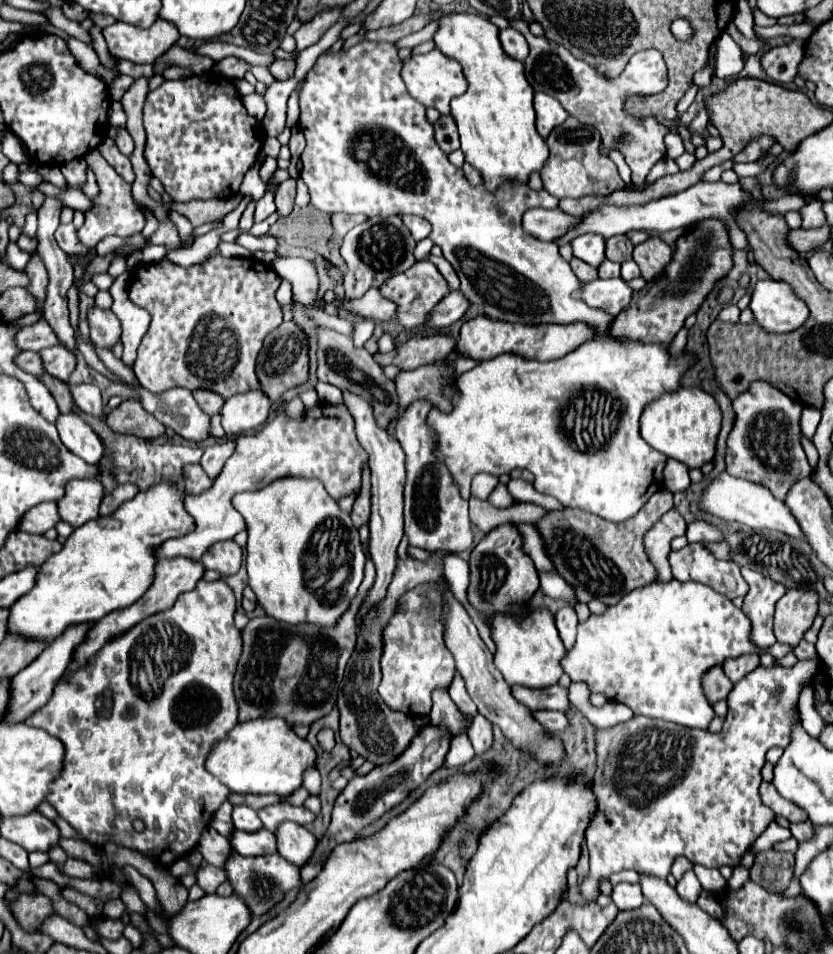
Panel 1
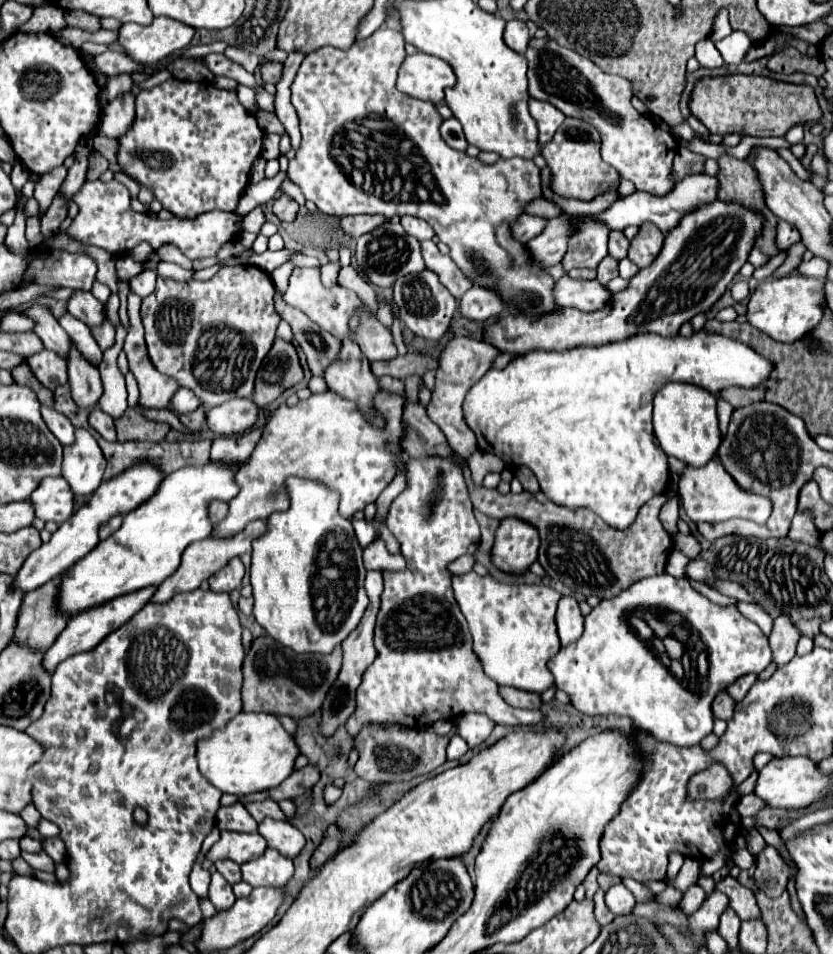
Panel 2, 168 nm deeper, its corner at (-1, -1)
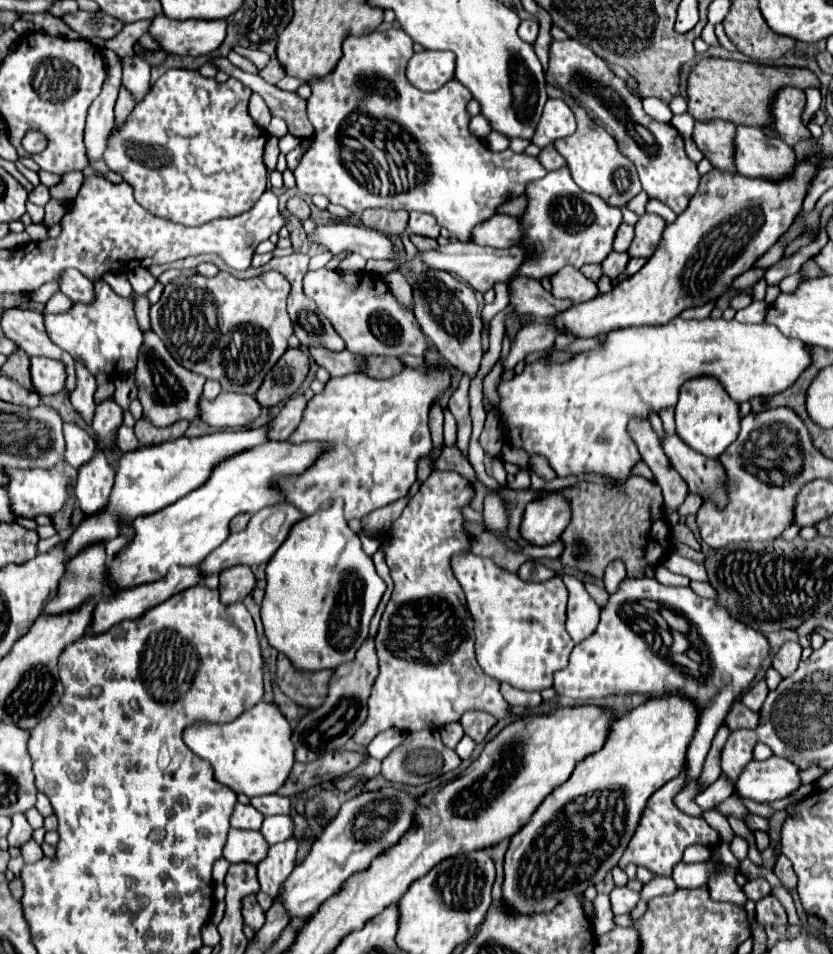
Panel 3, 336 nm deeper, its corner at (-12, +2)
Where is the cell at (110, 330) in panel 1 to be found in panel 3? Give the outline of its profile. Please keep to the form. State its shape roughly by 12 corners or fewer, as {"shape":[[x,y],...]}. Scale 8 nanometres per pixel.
{"shape":[[68,268],[60,290],[82,304],[94,302],[94,284]]}

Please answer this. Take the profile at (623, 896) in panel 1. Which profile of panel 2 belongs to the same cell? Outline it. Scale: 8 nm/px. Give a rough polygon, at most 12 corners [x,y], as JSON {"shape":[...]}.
{"shape":[[623,883],[605,893],[613,915],[629,915],[637,901]]}

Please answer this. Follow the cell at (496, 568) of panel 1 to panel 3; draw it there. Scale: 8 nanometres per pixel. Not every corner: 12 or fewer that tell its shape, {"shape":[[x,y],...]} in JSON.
{"shape":[[552,492],[528,502],[520,534],[534,546],[560,540],[568,502]]}

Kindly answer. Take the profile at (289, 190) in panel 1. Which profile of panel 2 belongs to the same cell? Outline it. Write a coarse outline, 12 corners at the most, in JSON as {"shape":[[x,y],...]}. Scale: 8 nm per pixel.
{"shape":[[281,195],[273,201],[273,213],[281,221],[295,221],[297,201]]}

